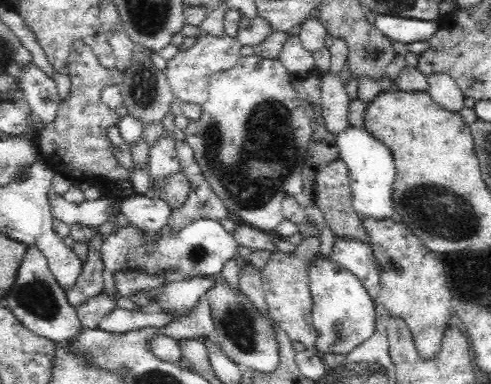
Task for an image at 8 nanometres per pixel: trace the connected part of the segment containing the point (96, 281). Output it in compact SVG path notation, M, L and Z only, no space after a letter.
M92 226L92 239L88 242L88 259L83 264L82 272L77 278L76 284L66 289L66 304L76 308L80 306L86 299L96 296L103 292L105 285L103 279L104 263L101 256L101 247L103 246L105 237L99 231L94 230Z

